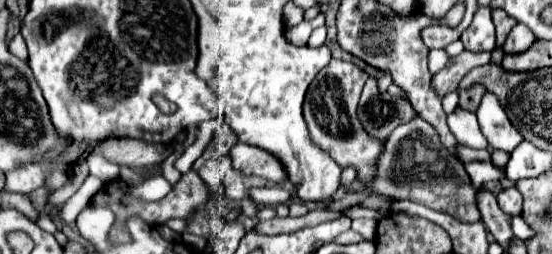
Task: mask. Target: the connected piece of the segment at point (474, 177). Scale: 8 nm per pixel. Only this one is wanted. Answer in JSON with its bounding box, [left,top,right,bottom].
[465,161,505,189]

